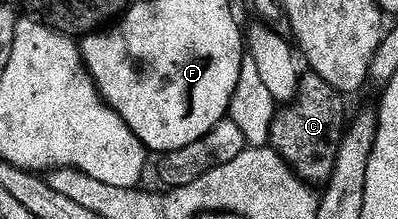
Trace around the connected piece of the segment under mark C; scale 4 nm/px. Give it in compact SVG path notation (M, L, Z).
M302 73L297 82L297 94L292 102L284 103L274 113L269 129L268 145L286 162L292 171L308 184L324 184L332 171L333 161L340 146L341 135L347 125L342 91L335 89L323 76Z

